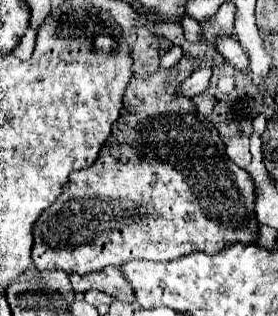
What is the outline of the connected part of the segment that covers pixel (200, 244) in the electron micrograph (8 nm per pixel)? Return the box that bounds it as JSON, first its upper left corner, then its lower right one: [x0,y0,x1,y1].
[33,54,257,274]

